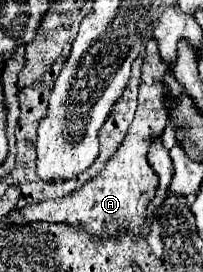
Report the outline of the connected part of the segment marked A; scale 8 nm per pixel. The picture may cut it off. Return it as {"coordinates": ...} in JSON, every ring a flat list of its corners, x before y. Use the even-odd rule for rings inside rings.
{"coordinates":[[149,40,147,48,145,48,143,74,141,74,141,84,139,84,137,114,135,114,129,134,121,142,119,150,113,154,113,158,107,162,107,166,99,172,99,176,85,182,75,194,61,198,61,200,47,200,47,202,39,202,39,204,31,204,31,206,23,208,21,212,23,212,25,220,79,226,85,232,89,232,91,236,99,236,105,240,115,236,121,230,131,232,131,234,143,232,145,218,147,218,147,206,157,192,157,176,147,162,147,150,153,144,153,140,163,134,163,128,167,126,167,118,169,118,165,102,163,102,165,70,167,70,167,66,159,58,155,40]]}

